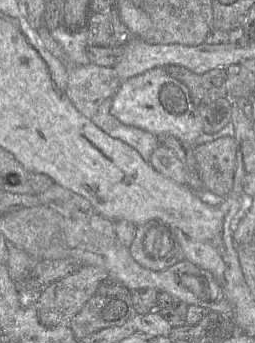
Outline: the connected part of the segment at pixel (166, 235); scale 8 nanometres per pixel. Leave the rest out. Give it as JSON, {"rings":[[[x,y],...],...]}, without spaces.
{"rings":[[[160,220],[137,226],[128,250],[139,265],[152,271],[163,271],[185,260],[174,233]]]}

